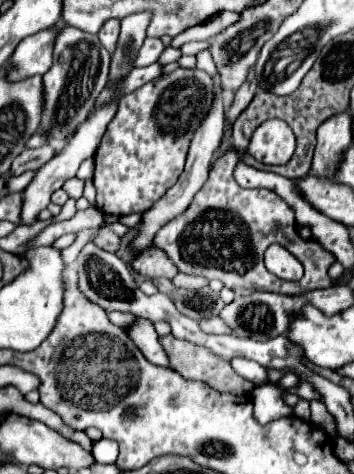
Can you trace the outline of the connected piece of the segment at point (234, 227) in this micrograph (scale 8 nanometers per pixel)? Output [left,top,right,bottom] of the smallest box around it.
[154,150,336,296]

